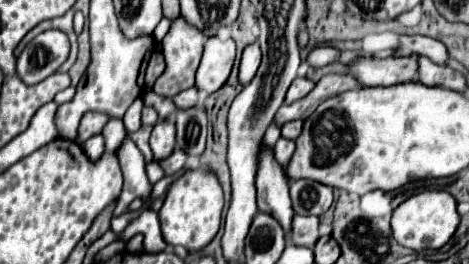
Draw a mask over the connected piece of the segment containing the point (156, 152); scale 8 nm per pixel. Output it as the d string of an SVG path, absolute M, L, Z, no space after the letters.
M172 119L158 121L154 125L154 131L150 135L150 149L152 149L152 161L160 163L166 157L172 155L176 147L176 127L172 125Z

